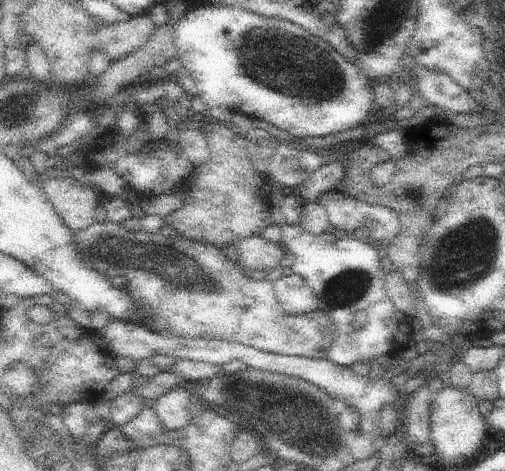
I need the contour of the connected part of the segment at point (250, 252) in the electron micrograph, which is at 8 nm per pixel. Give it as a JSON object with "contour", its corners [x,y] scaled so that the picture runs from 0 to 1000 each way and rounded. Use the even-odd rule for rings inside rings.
{"contour":[[[499,501],[473,512],[471,533],[477,563],[487,571],[513,571],[533,580],[564,561],[570,535],[560,518],[539,514],[517,501]]]}

